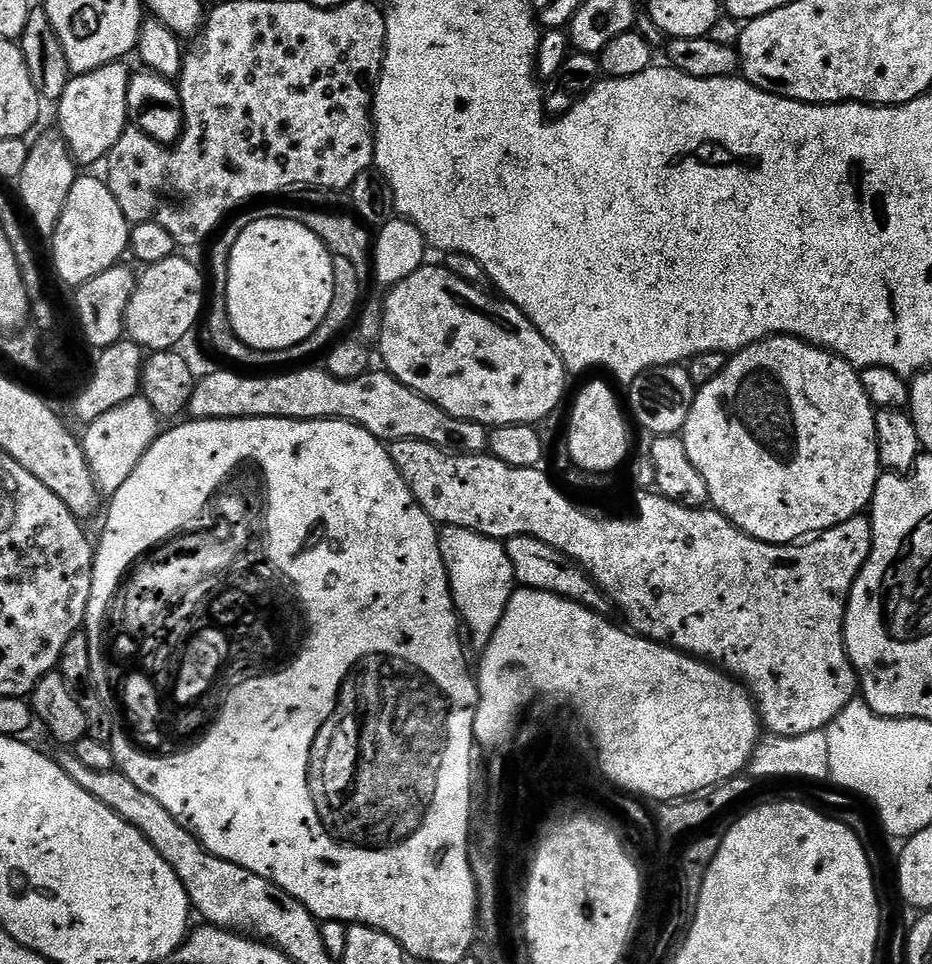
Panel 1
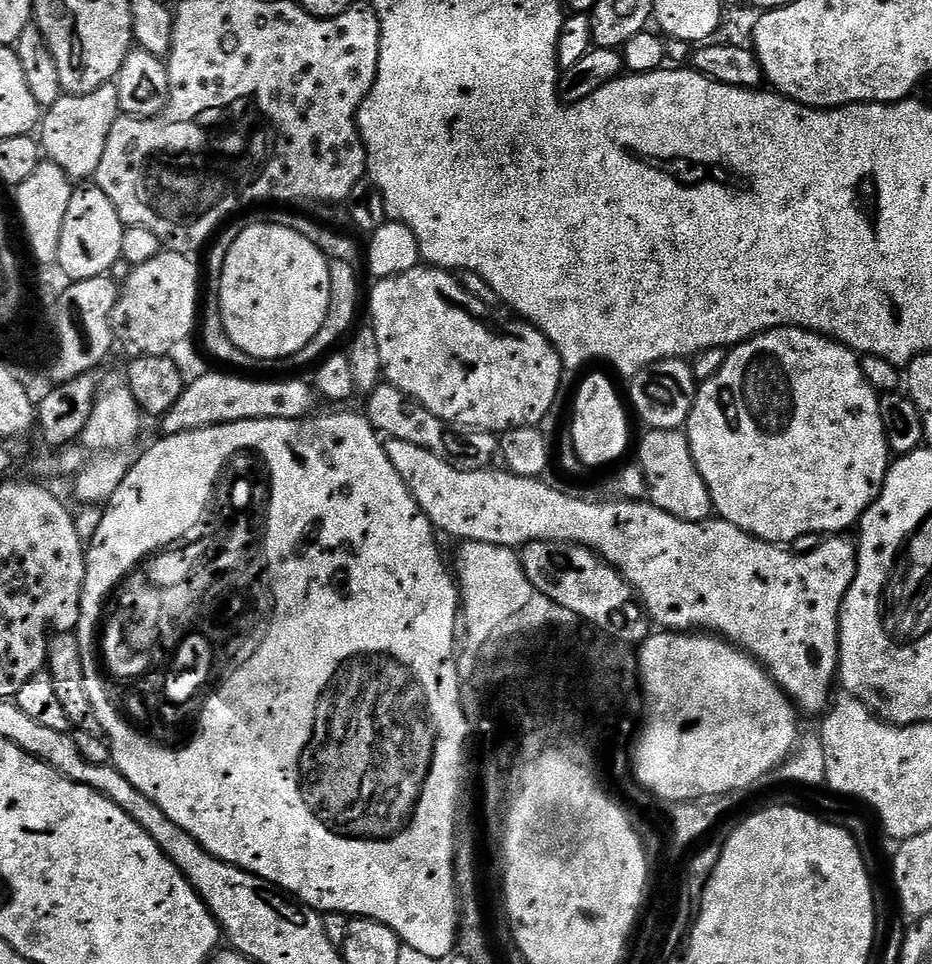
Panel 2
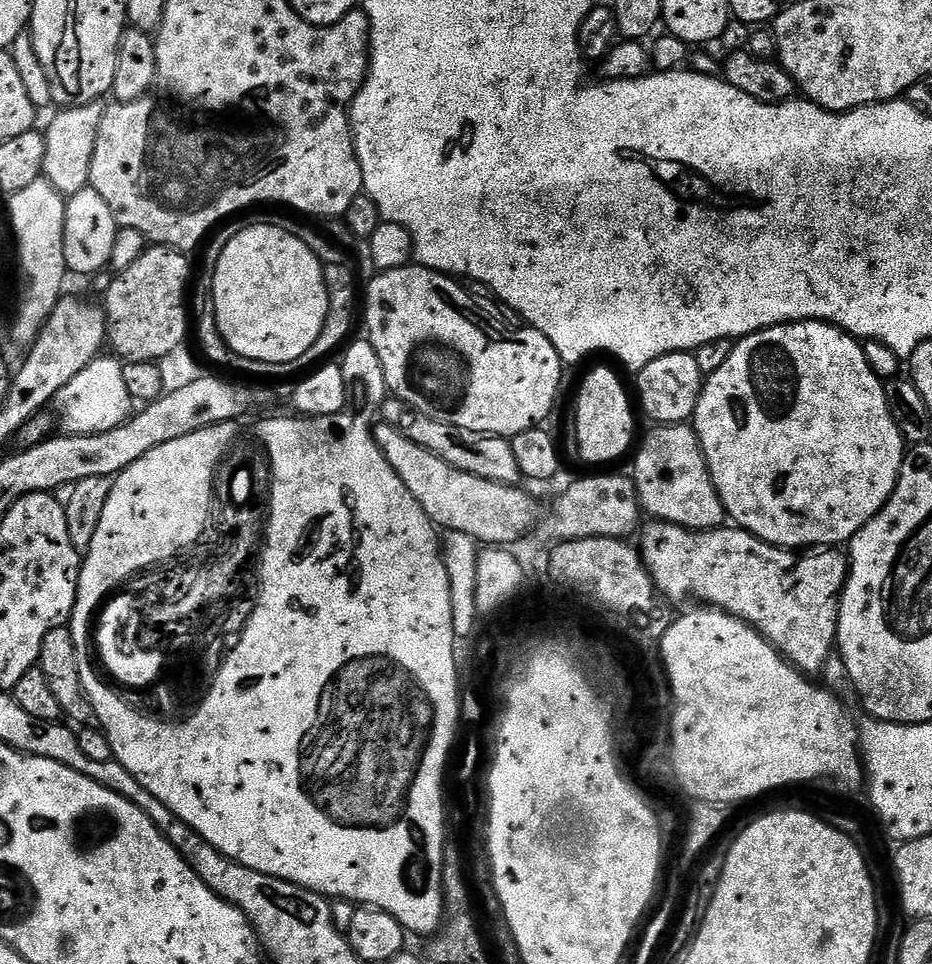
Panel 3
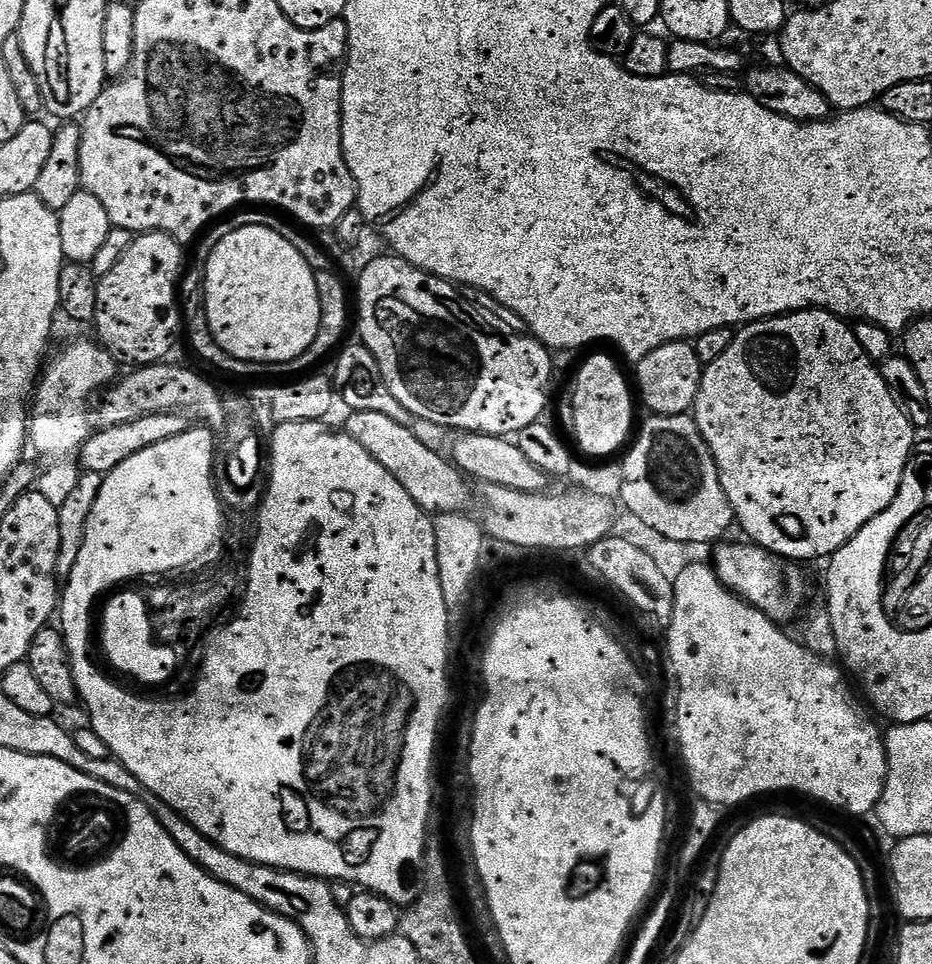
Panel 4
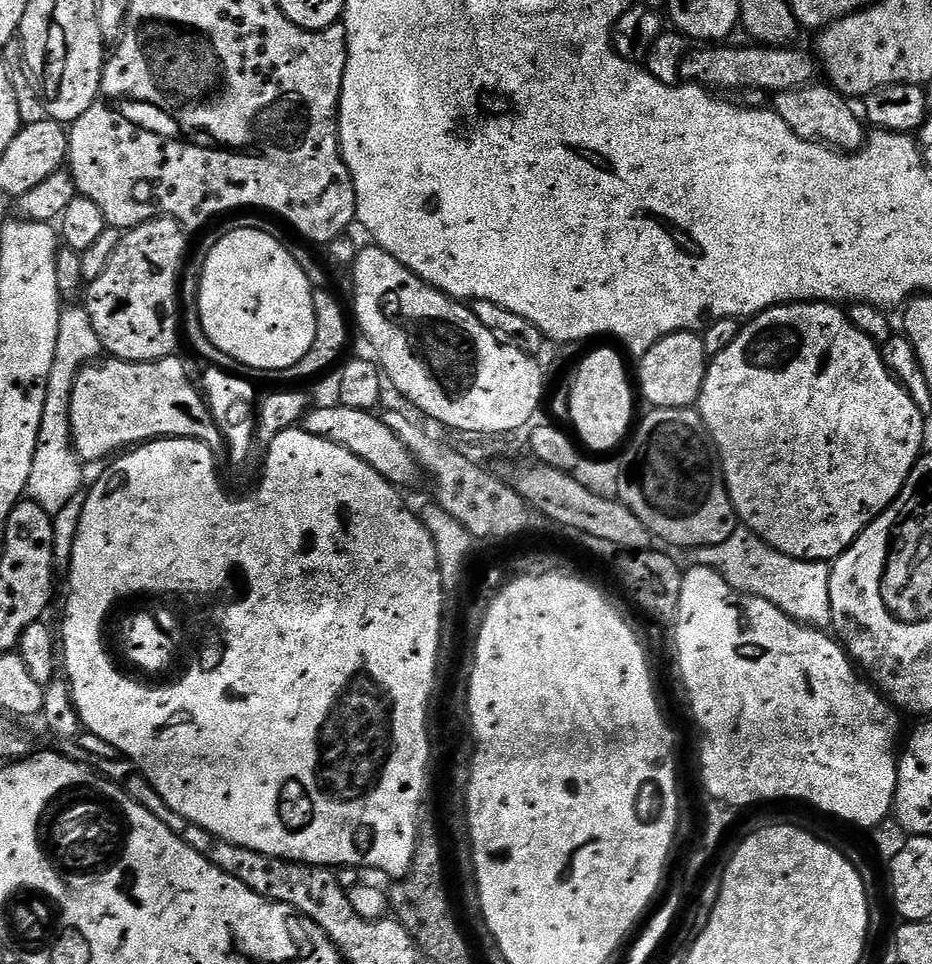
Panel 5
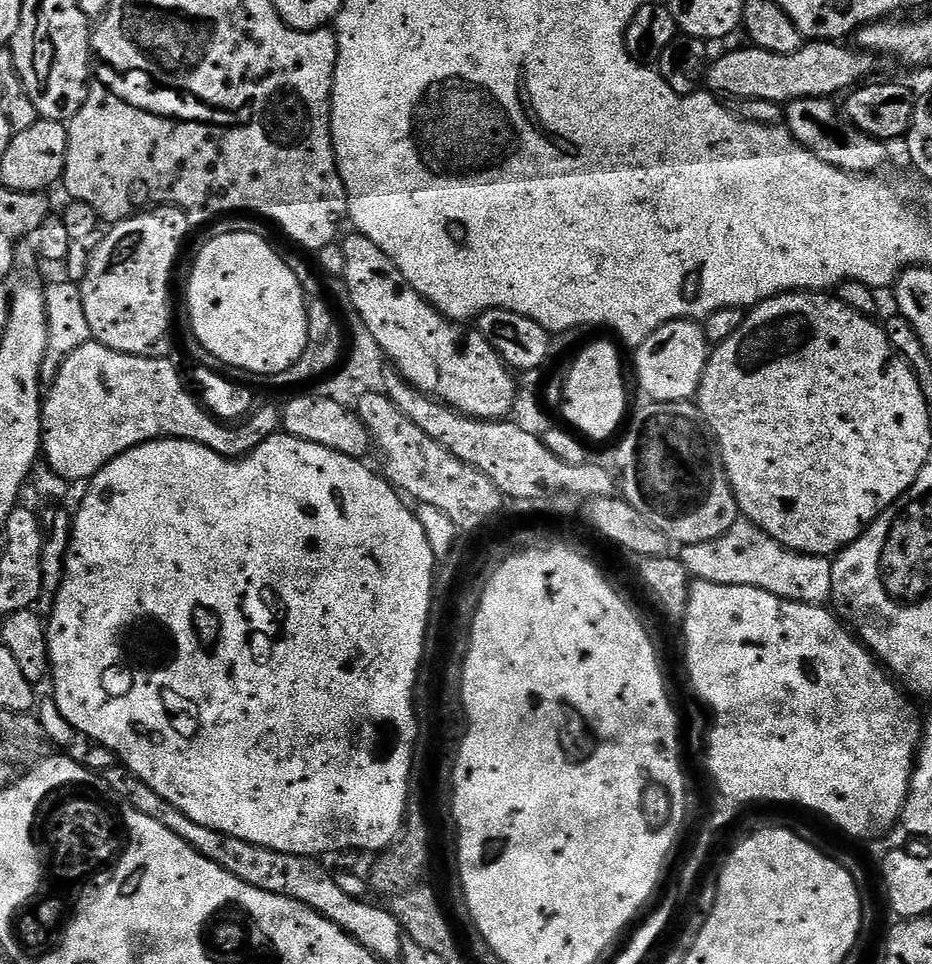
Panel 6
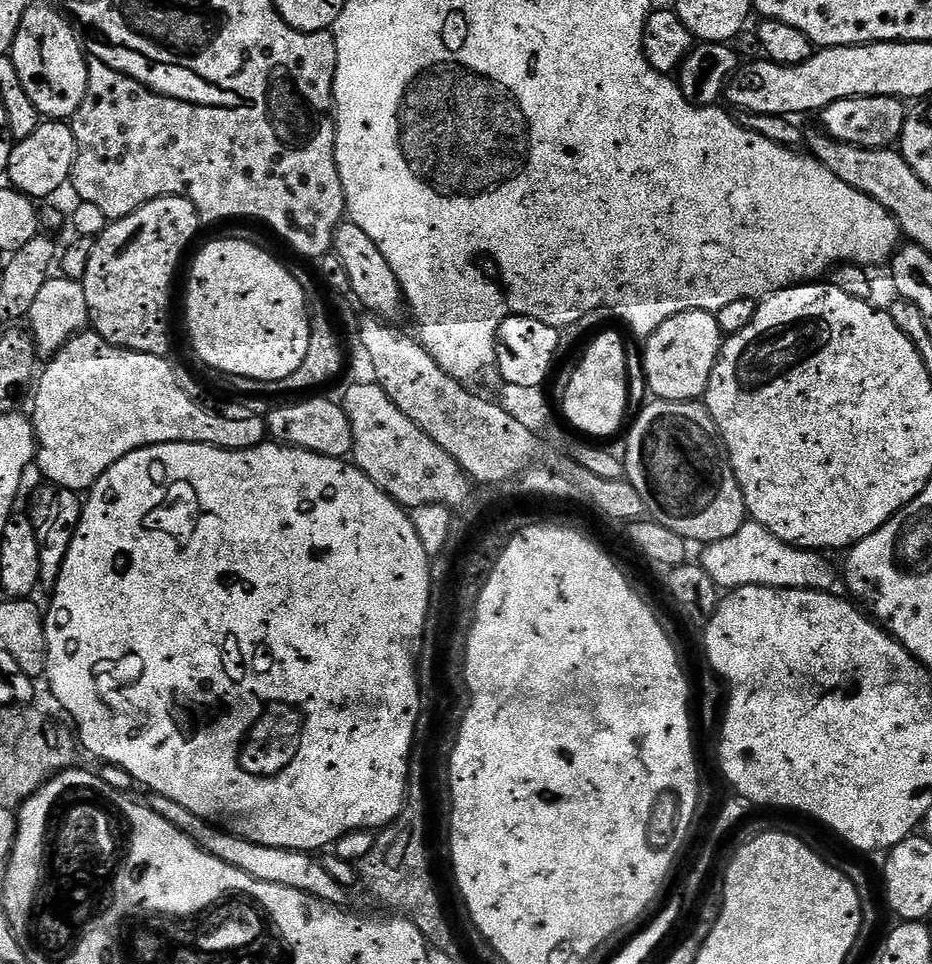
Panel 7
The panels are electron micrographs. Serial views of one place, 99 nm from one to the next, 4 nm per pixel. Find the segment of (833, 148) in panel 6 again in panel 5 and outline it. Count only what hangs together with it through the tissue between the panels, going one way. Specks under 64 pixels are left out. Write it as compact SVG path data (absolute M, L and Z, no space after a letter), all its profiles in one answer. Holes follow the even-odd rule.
M813 82L805 84L803 88L790 88L785 92L777 92L771 97L771 107L798 134L798 138L812 140L815 144L827 144L845 154L858 152L866 143L866 124L851 108L849 97L829 86L827 83Z

